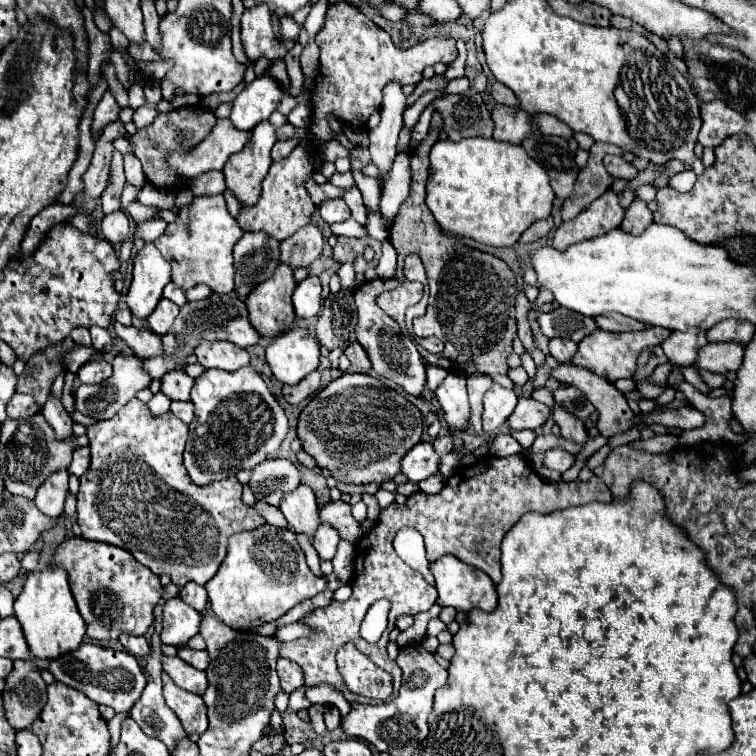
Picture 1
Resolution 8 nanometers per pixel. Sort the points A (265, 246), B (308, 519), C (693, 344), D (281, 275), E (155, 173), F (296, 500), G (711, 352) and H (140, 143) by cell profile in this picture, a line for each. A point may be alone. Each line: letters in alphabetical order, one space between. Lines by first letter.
A
B F
C
D
E H
G

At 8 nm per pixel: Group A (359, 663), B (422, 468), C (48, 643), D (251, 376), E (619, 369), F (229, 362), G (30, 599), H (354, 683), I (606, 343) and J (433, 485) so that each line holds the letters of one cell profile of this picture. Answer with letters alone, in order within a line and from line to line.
A H
B
C G
D
E I
F
J

